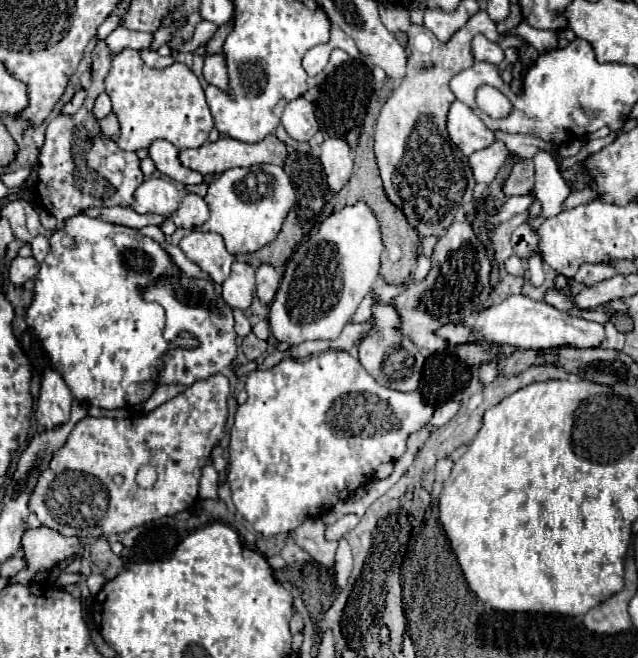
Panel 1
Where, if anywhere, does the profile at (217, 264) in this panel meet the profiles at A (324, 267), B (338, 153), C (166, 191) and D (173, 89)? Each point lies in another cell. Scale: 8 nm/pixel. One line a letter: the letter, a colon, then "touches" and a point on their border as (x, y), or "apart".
A: apart
B: apart
C: apart
D: apart

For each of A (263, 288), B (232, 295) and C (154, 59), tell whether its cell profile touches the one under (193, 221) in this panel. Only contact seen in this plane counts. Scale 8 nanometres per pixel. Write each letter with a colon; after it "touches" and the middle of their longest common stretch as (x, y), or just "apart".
A: apart
B: apart
C: apart

